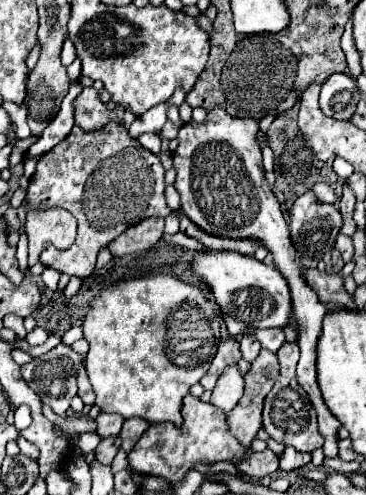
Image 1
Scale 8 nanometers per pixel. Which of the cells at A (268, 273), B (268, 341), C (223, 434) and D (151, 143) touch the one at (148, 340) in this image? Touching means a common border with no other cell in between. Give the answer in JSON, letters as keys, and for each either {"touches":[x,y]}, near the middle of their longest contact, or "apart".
{"A":{"touches":[214,299]},"B":"apart","C":{"touches":[171,422]},"D":"apart"}

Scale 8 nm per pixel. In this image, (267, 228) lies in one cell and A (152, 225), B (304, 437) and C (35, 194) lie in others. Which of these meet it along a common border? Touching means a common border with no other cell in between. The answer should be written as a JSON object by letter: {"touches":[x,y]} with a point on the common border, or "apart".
{"A":"apart","B":{"touches":[307,395]},"C":{"touches":[216,235]}}

